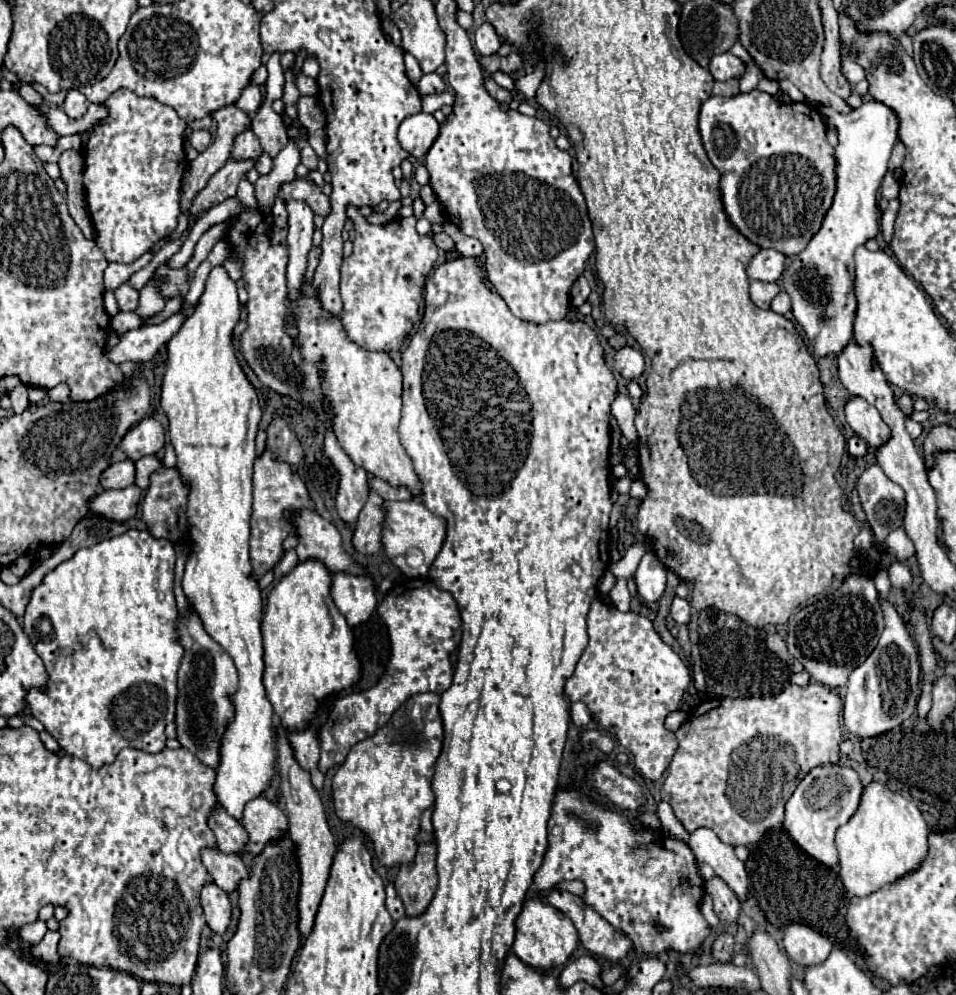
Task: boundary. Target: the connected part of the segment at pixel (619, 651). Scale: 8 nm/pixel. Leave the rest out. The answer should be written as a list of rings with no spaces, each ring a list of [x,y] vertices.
[[[595,595],[591,603],[587,625],[589,625],[589,645],[579,657],[575,673],[565,683],[565,695],[569,697],[569,701],[585,703],[593,721],[601,729],[611,733],[627,749],[635,763],[635,773],[639,773],[645,779],[659,781],[663,773],[669,769],[673,755],[677,753],[675,731],[669,731],[665,727],[665,719],[669,713],[679,709],[679,703],[687,687],[691,685],[689,667],[667,643],[661,641],[649,617],[631,611],[621,613],[617,607],[605,603],[599,595]]]

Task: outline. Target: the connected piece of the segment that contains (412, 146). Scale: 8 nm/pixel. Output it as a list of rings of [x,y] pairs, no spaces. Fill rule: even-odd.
[[[417,113],[405,119],[399,127],[399,143],[405,151],[415,155],[417,159],[423,159],[429,147],[435,143],[439,135],[441,125],[431,113]]]

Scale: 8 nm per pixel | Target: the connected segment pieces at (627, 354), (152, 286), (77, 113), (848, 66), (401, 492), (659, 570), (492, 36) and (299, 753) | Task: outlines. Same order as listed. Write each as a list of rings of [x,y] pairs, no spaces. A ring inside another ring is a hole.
[[[623,347],[623,349],[615,351],[613,363],[615,363],[615,371],[621,373],[623,379],[637,379],[645,371],[643,355],[639,351],[635,351],[633,347]]]
[[[149,281],[143,289],[141,289],[141,297],[139,297],[139,305],[135,309],[135,313],[143,319],[155,315],[157,311],[161,311],[165,307],[165,301],[163,297],[159,295],[157,291],[157,283],[155,281]]]
[[[71,89],[71,91],[67,93],[61,109],[63,109],[63,113],[69,115],[71,119],[79,119],[81,115],[85,115],[85,111],[87,111],[89,105],[91,105],[91,103],[87,101],[87,97],[85,97],[81,91]]]
[[[845,59],[845,61],[841,63],[841,71],[843,71],[845,79],[847,79],[851,85],[859,83],[859,81],[865,77],[865,75],[863,75],[863,67],[859,67],[857,63],[853,63],[851,59]]]
[[[371,477],[371,479],[369,479],[369,485],[371,485],[371,489],[373,489],[379,497],[383,497],[383,499],[387,499],[387,501],[411,501],[411,499],[415,499],[413,493],[411,493],[407,487],[393,487],[393,485],[385,483],[385,481],[379,479],[379,477]]]
[[[645,553],[637,571],[635,571],[635,585],[641,599],[647,605],[657,605],[663,591],[665,591],[665,575],[667,569],[659,563],[655,553]]]
[[[483,23],[477,31],[475,31],[475,49],[481,55],[493,55],[497,53],[501,47],[501,41],[495,33],[495,29],[489,23]]]
[[[299,731],[299,733],[289,733],[287,739],[293,745],[295,758],[299,765],[311,773],[311,783],[315,789],[323,787],[323,773],[318,769],[320,759],[319,741],[313,731]]]

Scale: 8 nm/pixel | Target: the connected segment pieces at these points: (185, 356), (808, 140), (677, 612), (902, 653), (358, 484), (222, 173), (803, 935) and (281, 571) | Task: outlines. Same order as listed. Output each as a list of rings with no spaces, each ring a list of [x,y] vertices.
[[[215,267],[207,279],[205,293],[195,307],[195,313],[185,319],[181,329],[167,343],[169,359],[167,373],[163,377],[161,409],[169,417],[169,439],[177,453],[177,471],[187,487],[187,519],[191,535],[191,553],[185,565],[181,587],[185,597],[199,615],[203,629],[231,655],[239,673],[239,687],[231,695],[235,709],[233,719],[227,723],[219,747],[219,765],[213,791],[217,803],[225,807],[233,819],[241,821],[243,807],[249,799],[257,799],[269,789],[275,777],[275,743],[273,743],[273,707],[263,687],[263,645],[261,645],[261,615],[263,599],[259,583],[253,577],[253,563],[249,559],[251,537],[251,493],[253,493],[253,463],[255,463],[255,435],[261,421],[261,409],[257,393],[243,375],[233,351],[233,327],[239,321],[237,285],[229,279],[223,267]]]
[[[757,89],[733,97],[711,95],[701,105],[699,133],[713,167],[721,173],[719,193],[729,223],[761,249],[775,249],[787,257],[801,253],[819,231],[835,195],[835,151],[827,143],[817,109],[807,103],[777,103]]]
[[[675,597],[671,603],[671,617],[677,625],[689,625],[691,623],[691,605],[687,599],[679,599]]]
[[[881,569],[875,577],[875,587],[879,597],[883,599],[883,615],[885,615],[885,631],[875,647],[875,651],[867,657],[863,665],[859,665],[847,682],[847,695],[843,705],[843,721],[845,729],[857,737],[875,737],[885,731],[899,727],[905,719],[913,717],[917,699],[921,695],[919,687],[919,655],[917,647],[907,633],[905,623],[897,615],[897,611],[889,605],[887,595],[891,589],[887,571]]]
[[[325,419],[327,425],[327,435],[325,435],[325,455],[331,459],[331,463],[337,467],[341,481],[339,481],[339,493],[337,493],[337,513],[339,517],[355,527],[357,525],[357,517],[367,501],[367,471],[357,467],[347,453],[339,447],[333,431],[331,431],[331,421]]]
[[[229,159],[225,163],[223,169],[219,169],[207,183],[207,187],[195,197],[193,207],[191,207],[191,217],[195,219],[199,215],[203,215],[207,209],[211,209],[215,203],[221,203],[229,197],[235,195],[237,183],[245,177],[245,173],[255,167],[253,159],[245,159],[245,161],[237,161],[237,159]]]
[[[793,923],[785,929],[783,945],[789,959],[801,967],[813,967],[817,963],[823,963],[833,949],[829,939],[799,923]]]
[[[291,549],[291,551],[287,551],[283,557],[281,557],[281,561],[275,565],[275,569],[273,569],[273,573],[275,573],[275,579],[279,579],[279,577],[283,577],[285,573],[289,573],[295,565],[297,565],[297,555],[295,555],[295,551]]]

